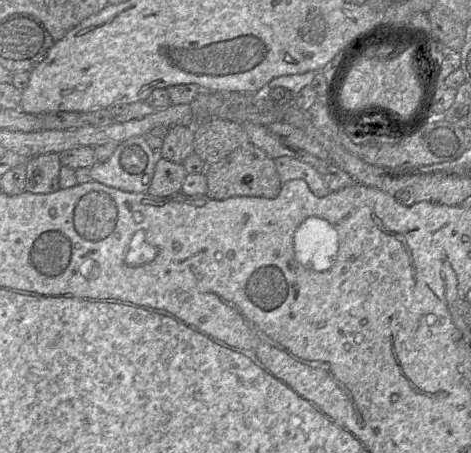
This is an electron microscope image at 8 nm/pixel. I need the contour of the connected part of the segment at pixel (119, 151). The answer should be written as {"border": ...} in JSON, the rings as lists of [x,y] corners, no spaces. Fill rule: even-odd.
{"border":[[[135,136],[119,143],[107,160],[93,165],[90,168],[90,175],[96,182],[125,192],[146,193],[154,176],[158,159],[158,152],[149,146],[145,137]]]}

